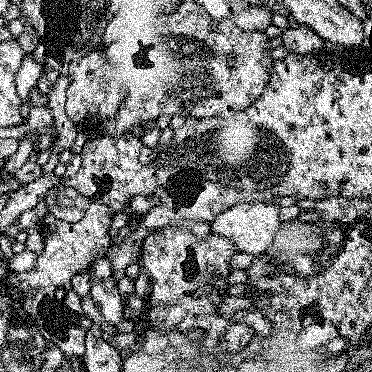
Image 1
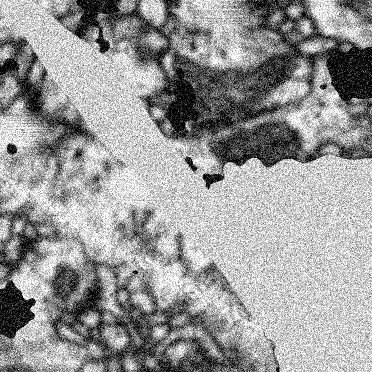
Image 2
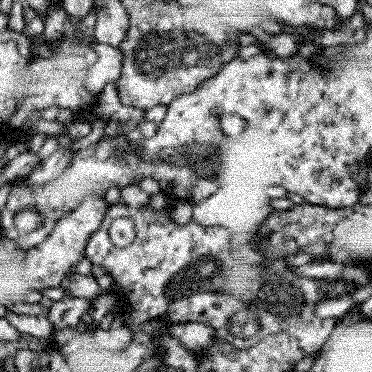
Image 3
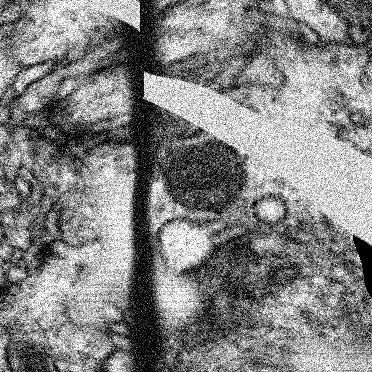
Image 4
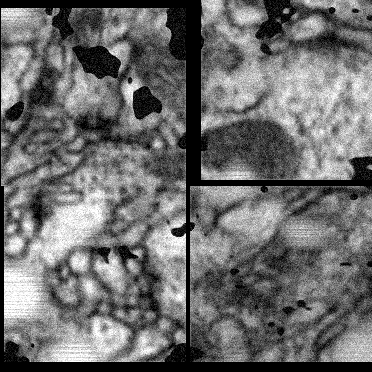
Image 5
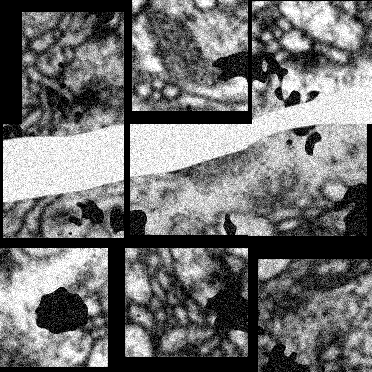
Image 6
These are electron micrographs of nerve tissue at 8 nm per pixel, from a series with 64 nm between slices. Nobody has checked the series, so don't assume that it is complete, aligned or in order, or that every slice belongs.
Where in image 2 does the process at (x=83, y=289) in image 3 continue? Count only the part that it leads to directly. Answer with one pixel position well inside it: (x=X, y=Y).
(x=115, y=337)

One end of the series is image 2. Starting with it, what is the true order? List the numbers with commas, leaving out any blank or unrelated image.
2, 4, 6, 1, 5, 3

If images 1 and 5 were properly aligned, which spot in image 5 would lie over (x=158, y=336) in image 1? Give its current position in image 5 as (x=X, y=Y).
(x=167, y=312)

